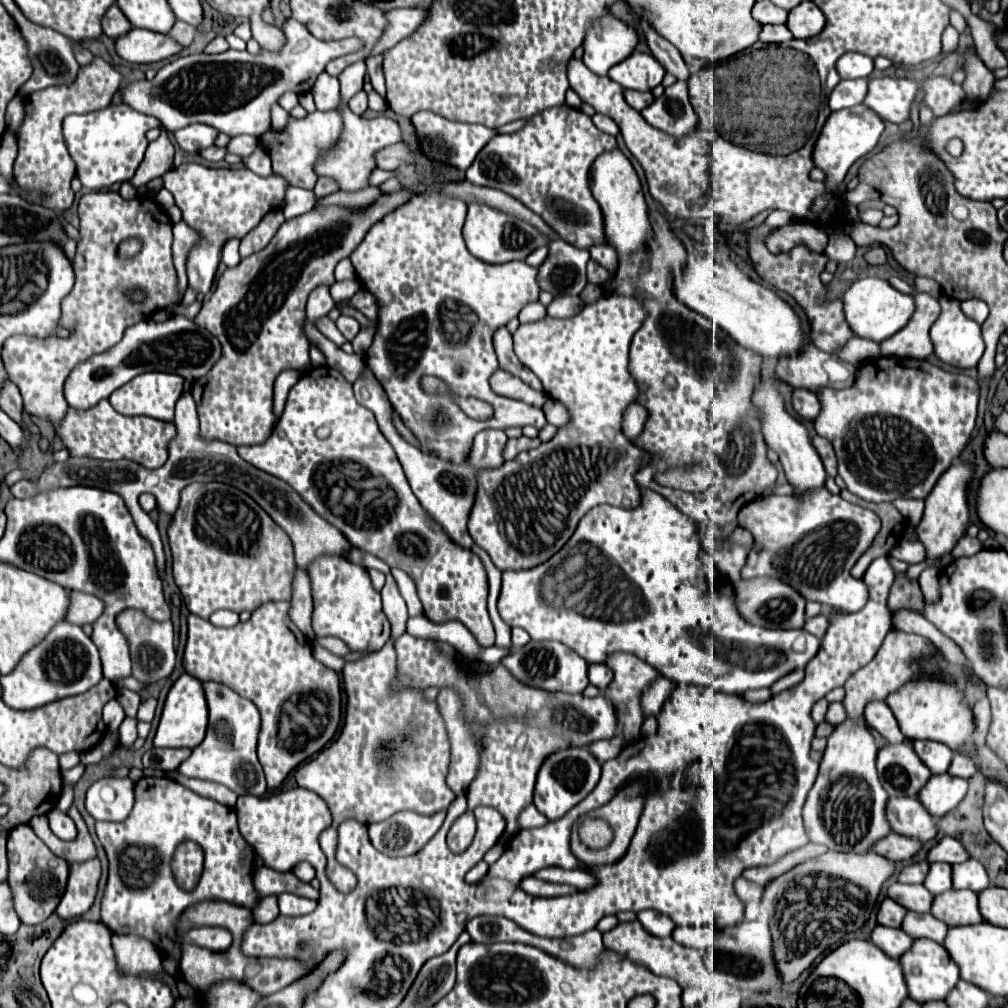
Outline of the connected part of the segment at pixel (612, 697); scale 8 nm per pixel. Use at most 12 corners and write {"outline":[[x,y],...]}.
{"outline":[[632,654],[604,664],[614,672],[604,690],[620,716],[626,744],[640,738],[644,688],[658,672]]}

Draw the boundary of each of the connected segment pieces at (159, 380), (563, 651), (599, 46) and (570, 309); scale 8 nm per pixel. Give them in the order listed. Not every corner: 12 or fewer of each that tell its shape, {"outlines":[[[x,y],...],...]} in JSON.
{"outlines":[[[146,372],[108,400],[120,414],[172,422],[182,376]],[[560,642],[512,650],[502,664],[524,684],[578,694],[588,662]],[[612,14],[584,36],[584,64],[606,76],[634,52],[638,32]],[[578,296],[554,298],[548,316],[570,318],[584,308]]]}

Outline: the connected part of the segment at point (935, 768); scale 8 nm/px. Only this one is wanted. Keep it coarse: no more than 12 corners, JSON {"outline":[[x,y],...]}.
{"outline":[[916,740],[914,750],[932,774],[948,770],[954,752],[940,742]]}

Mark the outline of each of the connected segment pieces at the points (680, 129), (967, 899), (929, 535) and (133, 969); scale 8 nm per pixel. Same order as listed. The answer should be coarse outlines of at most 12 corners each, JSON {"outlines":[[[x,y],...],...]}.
{"outlines":[[[686,82],[642,110],[650,126],[684,138],[698,126]],[[972,890],[932,900],[932,916],[948,926],[982,922]],[[954,462],[916,526],[928,558],[948,554],[968,526],[972,466]],[[112,936],[124,974],[156,974],[162,962],[142,936]]]}

